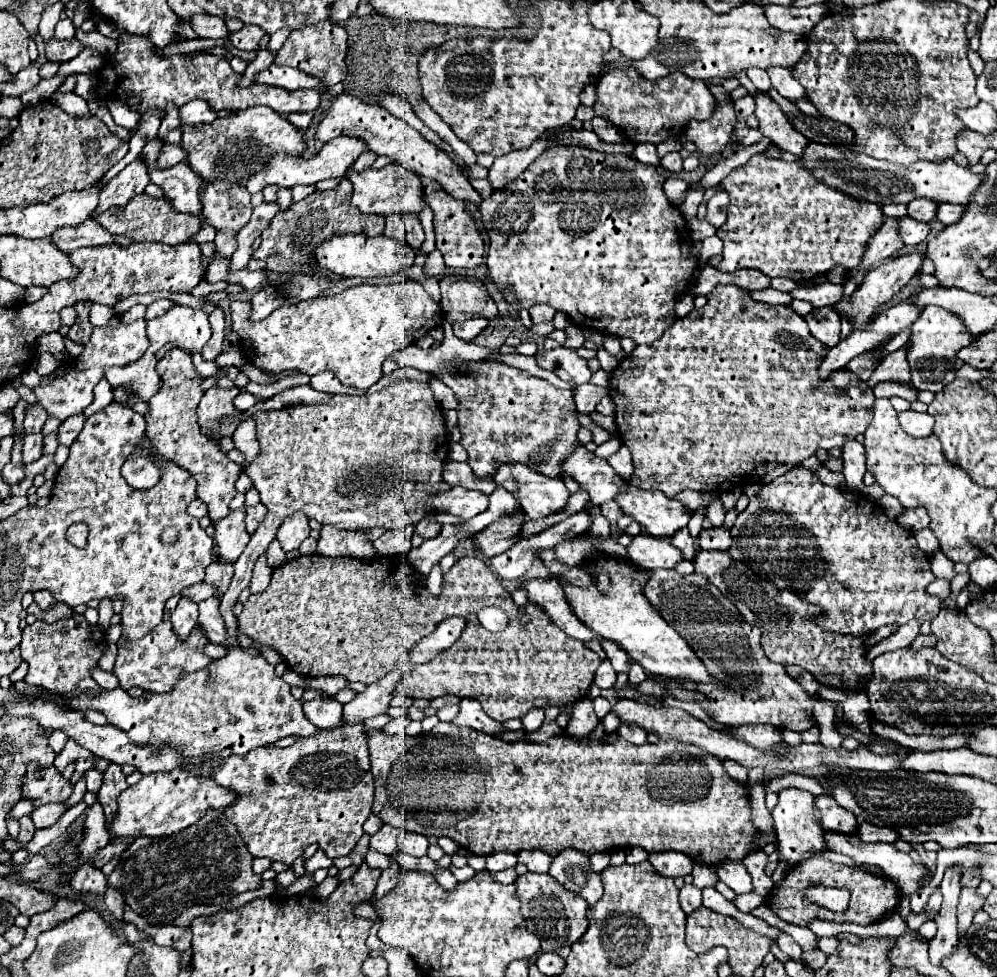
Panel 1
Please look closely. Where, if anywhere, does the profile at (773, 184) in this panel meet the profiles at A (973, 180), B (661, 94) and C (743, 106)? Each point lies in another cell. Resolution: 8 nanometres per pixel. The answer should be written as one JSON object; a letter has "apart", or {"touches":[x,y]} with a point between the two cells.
{"A":{"touches":[821,180]},"B":"apart","C":"apart"}

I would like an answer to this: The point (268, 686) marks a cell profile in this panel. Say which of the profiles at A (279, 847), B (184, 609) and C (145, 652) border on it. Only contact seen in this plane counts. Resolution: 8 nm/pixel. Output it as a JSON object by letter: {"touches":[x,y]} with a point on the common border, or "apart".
{"A":{"touches":[241,753]},"B":"apart","C":{"touches":[179,682]}}

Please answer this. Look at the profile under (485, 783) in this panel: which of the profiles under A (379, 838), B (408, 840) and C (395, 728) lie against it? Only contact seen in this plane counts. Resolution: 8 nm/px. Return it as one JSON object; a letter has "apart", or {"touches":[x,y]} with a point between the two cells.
{"A":{"touches":[393,826]},"B":{"touches":[416,832]},"C":{"touches":[389,734]}}

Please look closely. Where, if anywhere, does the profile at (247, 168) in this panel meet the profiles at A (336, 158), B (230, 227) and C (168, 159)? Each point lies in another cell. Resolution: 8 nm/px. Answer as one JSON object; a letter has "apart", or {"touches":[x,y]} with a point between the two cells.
{"A":{"touches":[279,153]},"B":{"touches":[222,179]},"C":{"touches":[186,151]}}

